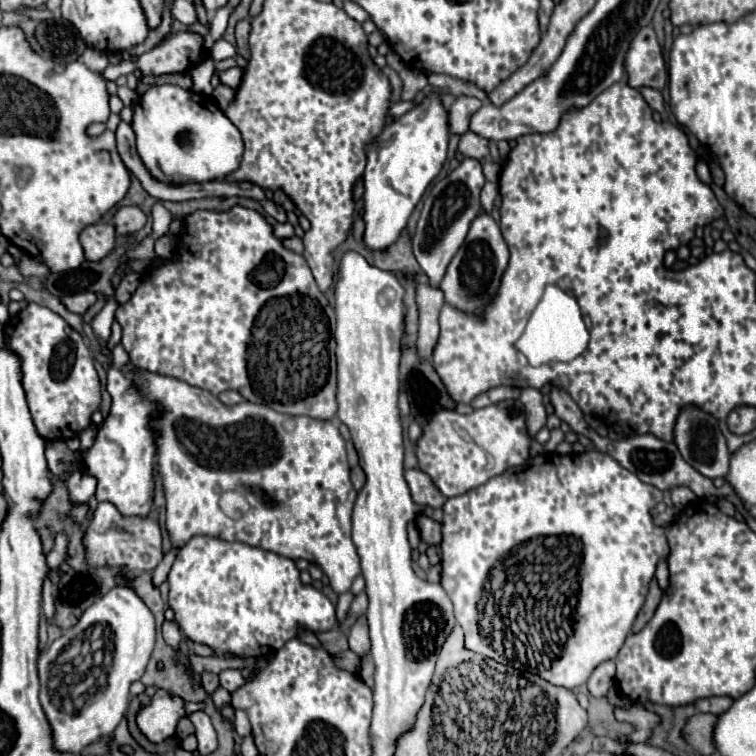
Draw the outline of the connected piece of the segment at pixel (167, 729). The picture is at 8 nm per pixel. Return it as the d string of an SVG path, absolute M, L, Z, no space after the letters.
M157 690L151 704L137 714L137 724L151 742L163 742L175 734L181 716L185 716L183 700L167 690Z

